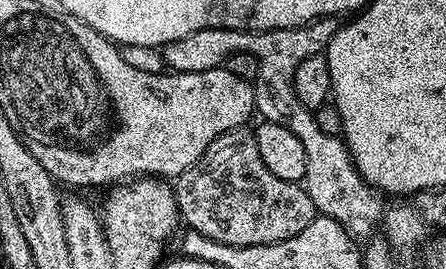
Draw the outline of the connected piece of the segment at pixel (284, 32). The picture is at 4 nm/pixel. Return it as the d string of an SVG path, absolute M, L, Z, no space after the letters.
M324 18L313 20L302 28L274 28L268 32L237 28L202 28L193 34L185 34L185 38L163 45L161 51L164 65L173 72L200 72L217 68L226 65L227 59L238 52L248 52L249 55L256 56L259 59L258 83L271 84L272 90L279 92L279 96L256 95L255 107L258 115L263 115L264 121L293 130L293 134L297 134L297 142L305 146L307 173L304 174L302 183L316 213L341 222L345 231L356 238L367 235L370 237L371 228L377 227L383 220L383 228L387 231L385 239L392 249L411 248L422 242L423 235L429 232L428 225L424 224L422 218L415 213L414 207L407 202L392 203L395 205L383 212L384 197L361 178L351 161L351 152L346 144L340 137L321 134L315 121L315 112L306 108L295 93L293 78L297 66L301 66L305 58L320 55L339 26L338 19Z

